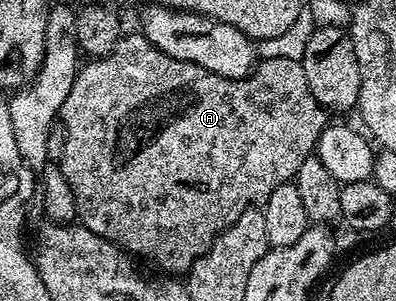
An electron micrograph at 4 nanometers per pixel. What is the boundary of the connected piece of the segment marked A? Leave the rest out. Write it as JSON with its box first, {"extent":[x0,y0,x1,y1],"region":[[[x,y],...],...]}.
{"extent":[60,34,328,273],"region":[[[126,34],[116,42],[112,54],[86,63],[79,67],[78,76],[72,83],[72,90],[69,91],[68,98],[65,98],[60,113],[60,122],[66,127],[60,167],[68,186],[72,186],[72,198],[76,198],[77,219],[101,240],[109,240],[135,257],[143,256],[144,259],[159,264],[166,272],[189,273],[193,264],[214,245],[215,238],[233,220],[240,218],[240,214],[244,214],[249,208],[261,205],[272,194],[272,190],[276,190],[276,186],[291,183],[300,166],[304,165],[304,160],[315,151],[320,134],[328,127],[328,113],[316,102],[316,98],[312,98],[312,90],[308,90],[308,78],[304,78],[301,60],[259,59],[250,75],[243,80],[233,80],[220,74],[212,74],[212,70],[204,70],[204,66],[172,58],[156,50],[156,46],[152,46],[152,42],[148,42],[141,34]]]}

